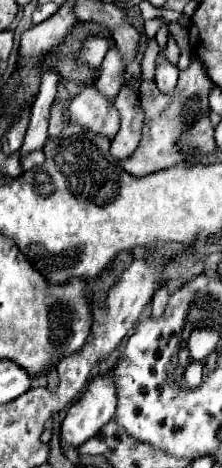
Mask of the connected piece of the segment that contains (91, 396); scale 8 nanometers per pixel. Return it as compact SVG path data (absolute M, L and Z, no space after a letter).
M111 372L95 376L87 386L87 392L67 410L61 426L61 450L69 446L79 448L115 414L117 388L111 376Z

